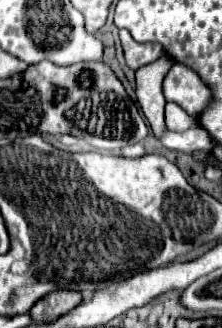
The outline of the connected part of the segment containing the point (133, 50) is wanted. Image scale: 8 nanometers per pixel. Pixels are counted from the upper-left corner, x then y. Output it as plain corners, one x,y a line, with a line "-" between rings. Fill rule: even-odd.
120,30
120,40
122,40
122,48
124,48
124,56
126,56
126,64
136,70
140,66
146,66
154,60
158,60
164,54
164,48
156,42
146,42
140,44
136,42
128,30

